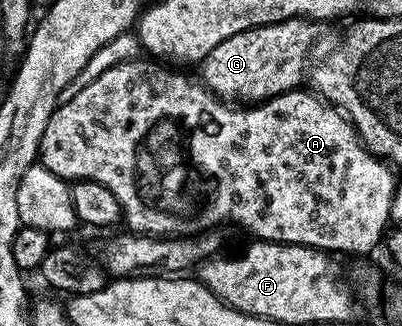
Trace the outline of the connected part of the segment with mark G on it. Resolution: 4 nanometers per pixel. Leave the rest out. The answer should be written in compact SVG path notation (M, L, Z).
M288 18L239 32L207 52L199 64L200 81L216 97L233 104L256 104L298 89L301 77L307 74L305 61L317 42L317 26L316 21L307 18Z

